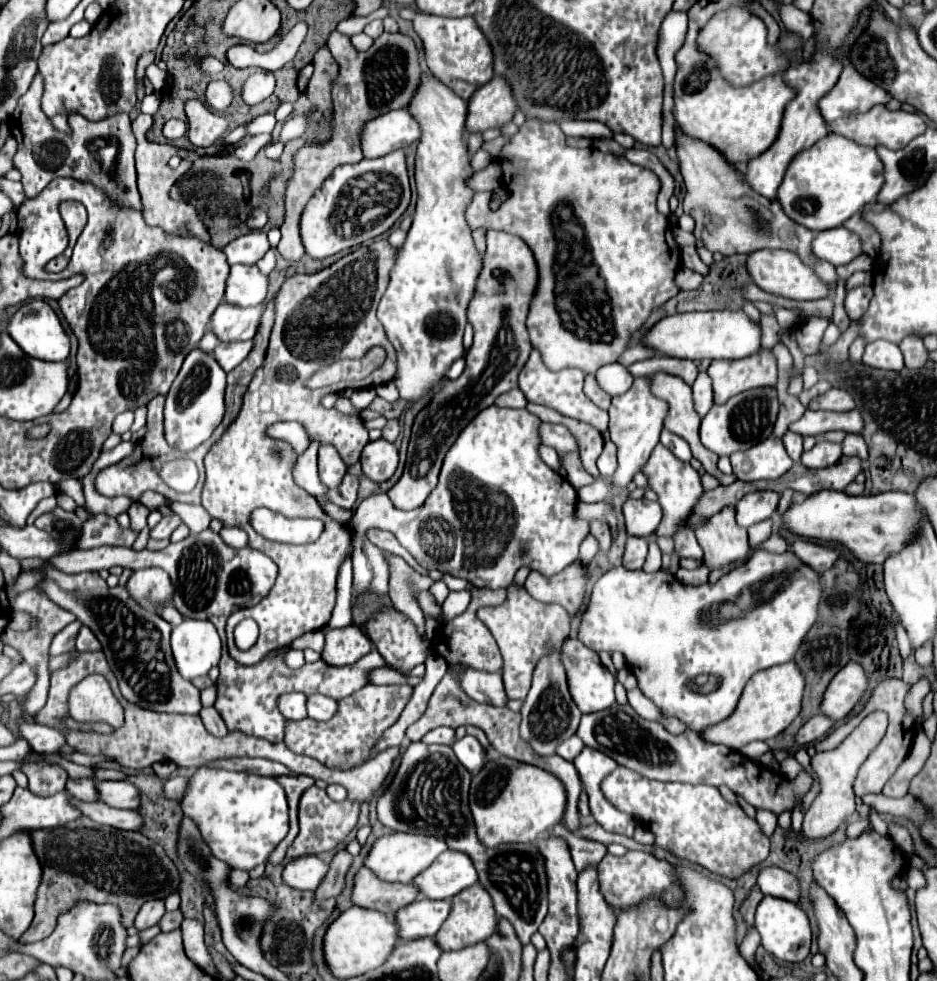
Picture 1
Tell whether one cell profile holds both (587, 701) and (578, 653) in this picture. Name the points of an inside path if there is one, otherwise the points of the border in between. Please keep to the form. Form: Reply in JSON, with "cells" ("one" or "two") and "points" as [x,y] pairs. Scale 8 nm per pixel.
{"cells":"one","points":[[578,677]]}

